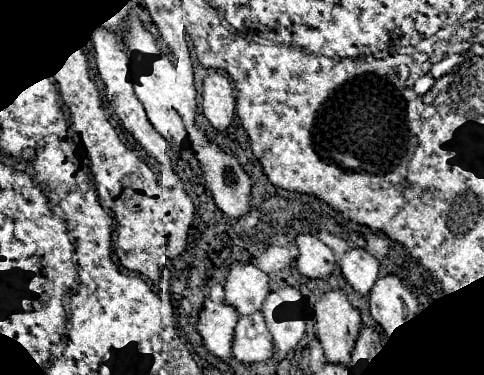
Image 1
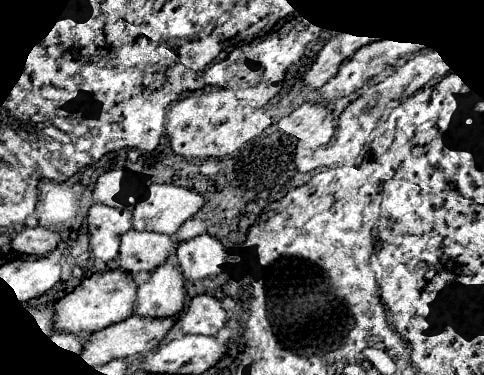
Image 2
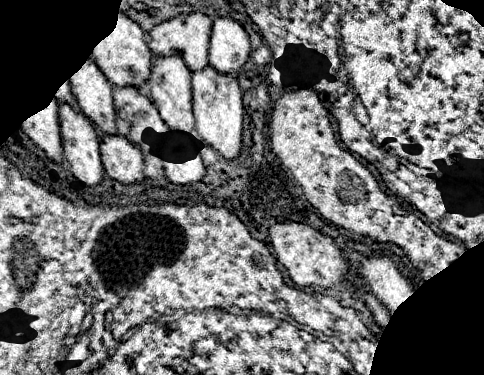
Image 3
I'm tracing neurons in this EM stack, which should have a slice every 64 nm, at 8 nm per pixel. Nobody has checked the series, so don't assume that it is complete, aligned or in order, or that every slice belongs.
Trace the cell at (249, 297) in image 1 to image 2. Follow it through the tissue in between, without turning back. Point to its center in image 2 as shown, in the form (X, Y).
(166, 208)

